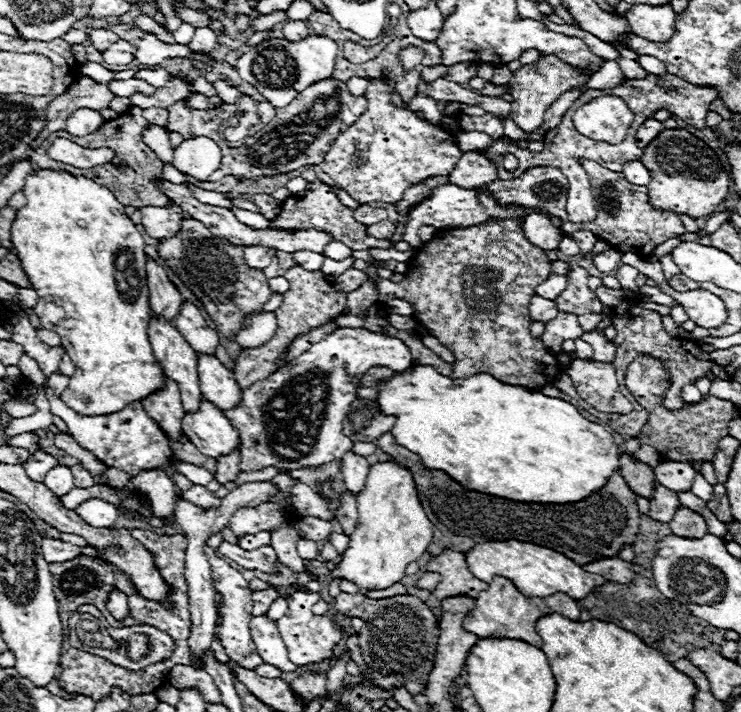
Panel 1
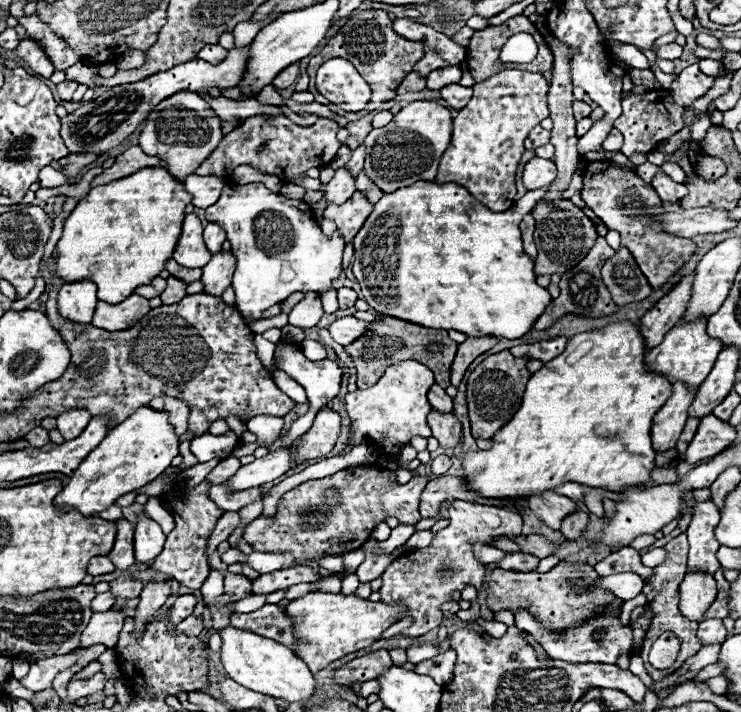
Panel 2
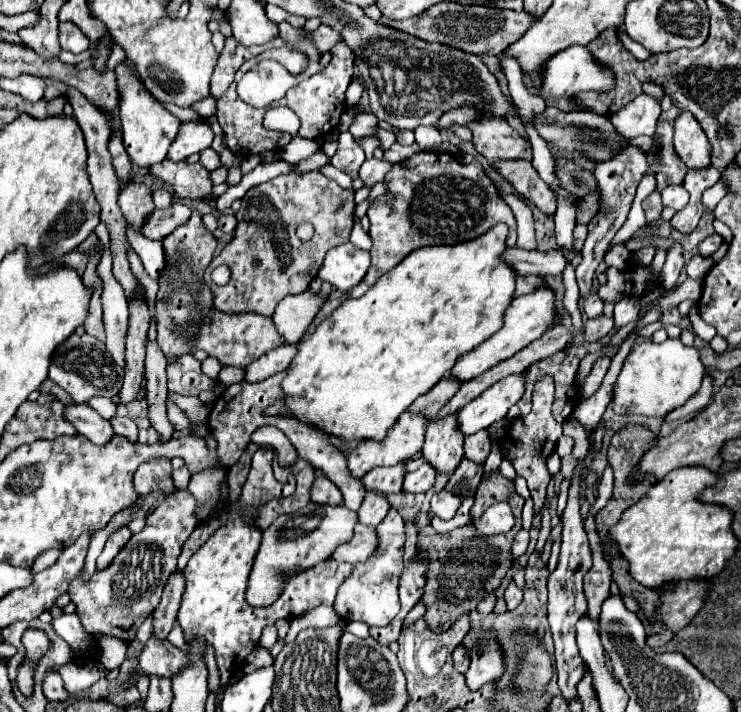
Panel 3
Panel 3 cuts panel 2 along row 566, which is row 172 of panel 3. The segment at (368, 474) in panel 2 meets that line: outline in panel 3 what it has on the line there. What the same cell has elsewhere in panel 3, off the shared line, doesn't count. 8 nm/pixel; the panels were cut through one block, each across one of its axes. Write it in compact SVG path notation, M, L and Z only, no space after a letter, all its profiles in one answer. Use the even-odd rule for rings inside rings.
M310 172L310 174L282 174L274 180L268 180L266 184L254 186L246 192L242 198L242 206L238 214L234 214L238 220L238 226L234 230L232 240L222 248L222 252L212 260L212 264L206 268L206 284L214 292L214 306L220 312L226 314L240 314L240 312L256 312L262 316L272 316L278 302L290 294L300 294L308 290L310 282L316 278L324 254L336 246L344 244L350 238L352 232L352 218L354 218L354 192L344 190L334 180L326 178L322 172ZM300 222L314 224L314 236L308 242L300 242L296 236L296 226ZM226 264L232 270L232 280L226 286L216 286L210 280L210 272L218 266Z

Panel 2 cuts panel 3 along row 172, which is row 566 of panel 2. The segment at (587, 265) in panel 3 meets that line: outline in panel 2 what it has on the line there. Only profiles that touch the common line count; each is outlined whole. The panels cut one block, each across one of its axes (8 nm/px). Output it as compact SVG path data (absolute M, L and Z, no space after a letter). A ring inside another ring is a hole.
M626 546L622 548L620 552L614 552L614 554L608 554L604 560L600 560L596 566L596 572L598 576L612 576L616 572L636 572L638 576L642 576L644 584L650 584L650 578L652 578L652 568L646 568L642 562L640 562L640 554L638 550Z

